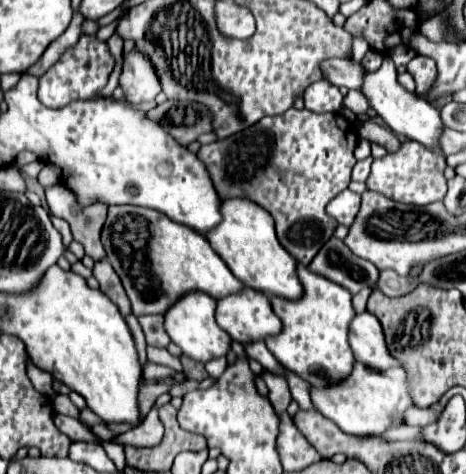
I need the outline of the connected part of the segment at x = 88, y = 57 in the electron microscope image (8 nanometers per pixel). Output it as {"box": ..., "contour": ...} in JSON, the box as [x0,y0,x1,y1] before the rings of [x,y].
{"box":[37,34,115,108],"contour":[[[83,34],[79,42],[67,48],[61,54],[61,58],[39,78],[37,98],[47,108],[63,108],[75,100],[95,98],[97,90],[101,90],[107,84],[109,74],[113,72],[113,66],[115,66],[115,58],[111,56],[107,42],[101,42],[95,36]]]}

